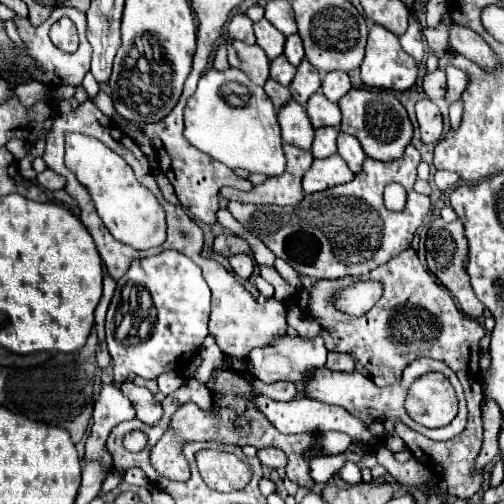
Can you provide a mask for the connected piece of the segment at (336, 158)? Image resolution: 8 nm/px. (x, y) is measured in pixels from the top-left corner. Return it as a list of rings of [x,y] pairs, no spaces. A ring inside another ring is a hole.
[[[333,154],[323,160],[313,160],[311,168],[303,176],[303,190],[305,194],[313,194],[349,180],[353,180],[353,172],[339,154]]]

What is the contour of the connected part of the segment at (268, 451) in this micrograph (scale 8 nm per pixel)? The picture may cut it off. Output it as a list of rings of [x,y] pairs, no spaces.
[[[263,448],[257,452],[261,464],[269,470],[279,470],[279,468],[285,468],[287,466],[287,454],[279,448]]]

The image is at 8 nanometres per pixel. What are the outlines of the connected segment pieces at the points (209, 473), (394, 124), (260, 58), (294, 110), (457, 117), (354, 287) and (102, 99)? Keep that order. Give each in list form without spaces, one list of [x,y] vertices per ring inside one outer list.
[[[201,450],[195,454],[197,468],[205,484],[217,492],[233,492],[247,484],[249,468],[229,452]]]
[[[351,88],[339,100],[339,108],[341,108],[341,114],[343,114],[341,130],[353,134],[361,142],[361,146],[363,146],[363,150],[369,158],[375,158],[375,160],[381,160],[381,162],[399,158],[403,154],[403,150],[407,148],[407,144],[411,142],[413,126],[411,126],[411,120],[407,116],[407,110],[389,92]]]
[[[227,40],[227,58],[233,68],[239,68],[249,76],[249,80],[257,86],[263,86],[265,80],[269,78],[269,58],[265,56],[263,48],[257,44],[249,46],[245,42]]]
[[[289,100],[279,112],[279,126],[281,126],[281,138],[283,144],[293,144],[299,148],[309,150],[313,144],[313,126],[309,122],[309,116],[305,112],[305,108],[295,102]]]
[[[455,102],[449,106],[449,120],[451,120],[451,132],[455,132],[459,128],[461,122],[461,114],[463,114],[463,102]]]
[[[355,282],[339,294],[337,308],[347,314],[361,316],[379,300],[379,296],[381,296],[379,282]]]
[[[99,92],[99,96],[93,100],[97,106],[99,106],[99,110],[101,112],[105,112],[105,116],[109,116],[109,118],[113,118],[117,112],[113,110],[113,104],[111,104],[111,96],[109,94],[105,94],[105,92]]]

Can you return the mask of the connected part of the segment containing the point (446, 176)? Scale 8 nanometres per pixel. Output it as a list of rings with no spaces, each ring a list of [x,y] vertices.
[[[437,170],[437,172],[435,172],[435,184],[437,184],[437,188],[439,188],[441,192],[453,188],[459,180],[461,180],[461,178],[459,178],[455,172],[445,172],[445,170]]]

